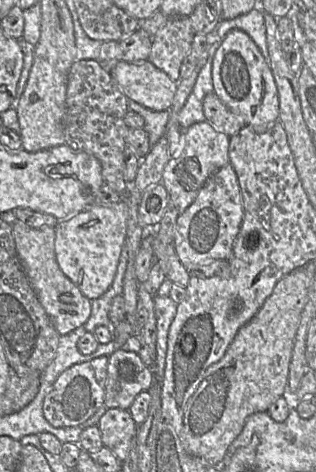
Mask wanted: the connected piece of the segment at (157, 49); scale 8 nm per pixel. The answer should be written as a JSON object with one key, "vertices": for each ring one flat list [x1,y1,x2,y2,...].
{"vertices":[[168,17,167,22,152,37,151,52,148,61,165,72,173,81,178,81,181,65,191,50,194,35,195,33,189,17]]}

